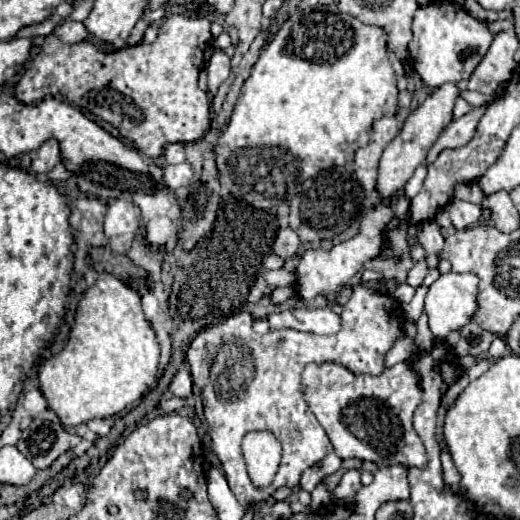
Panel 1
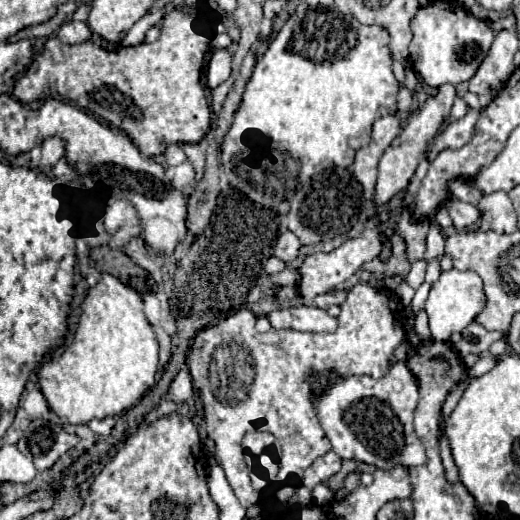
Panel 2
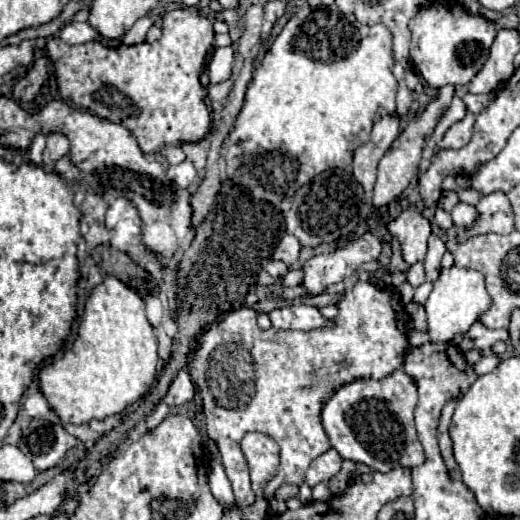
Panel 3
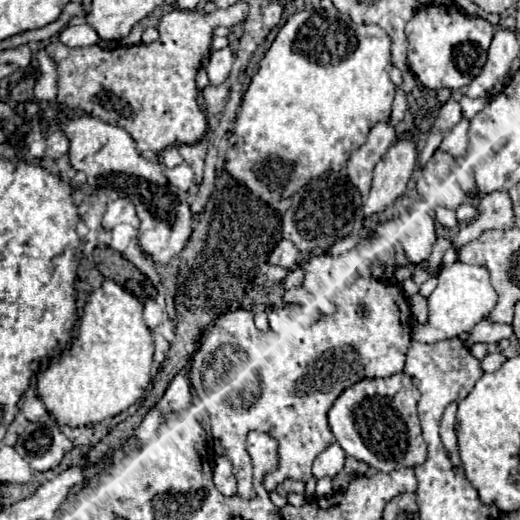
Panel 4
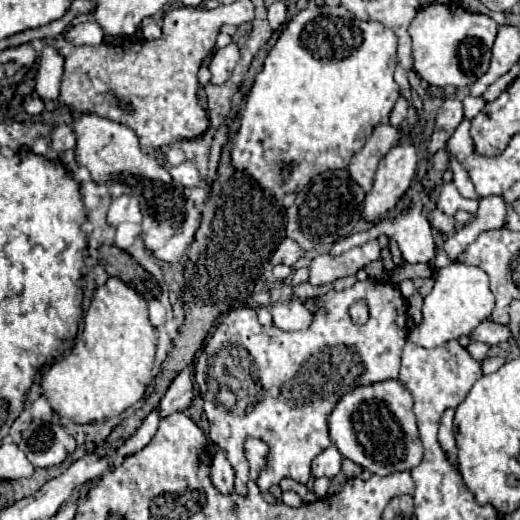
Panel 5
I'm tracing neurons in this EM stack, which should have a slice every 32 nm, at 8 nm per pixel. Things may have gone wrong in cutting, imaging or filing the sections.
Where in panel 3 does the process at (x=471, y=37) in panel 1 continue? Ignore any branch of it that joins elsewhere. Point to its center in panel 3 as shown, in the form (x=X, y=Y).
(x=449, y=45)

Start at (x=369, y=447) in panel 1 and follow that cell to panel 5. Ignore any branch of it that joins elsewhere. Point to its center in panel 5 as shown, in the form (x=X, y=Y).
(x=374, y=425)

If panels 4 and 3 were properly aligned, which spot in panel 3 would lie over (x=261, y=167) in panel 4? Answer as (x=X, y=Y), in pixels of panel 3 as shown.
(x=264, y=164)

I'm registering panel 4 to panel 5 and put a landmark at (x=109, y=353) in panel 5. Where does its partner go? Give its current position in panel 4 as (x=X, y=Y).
(x=106, y=356)

